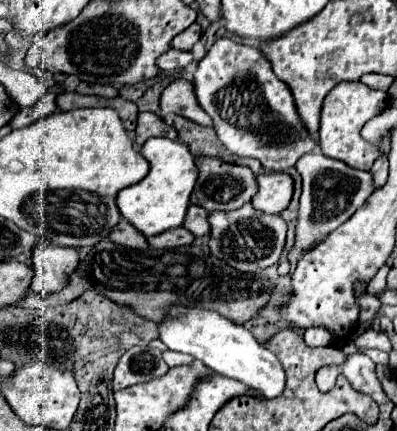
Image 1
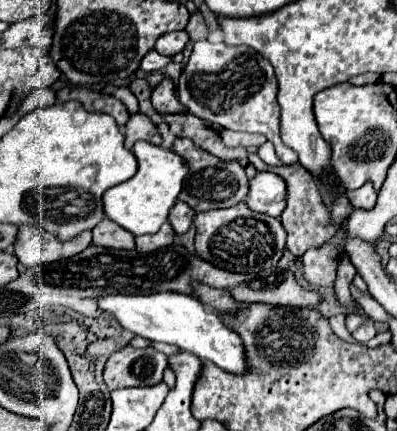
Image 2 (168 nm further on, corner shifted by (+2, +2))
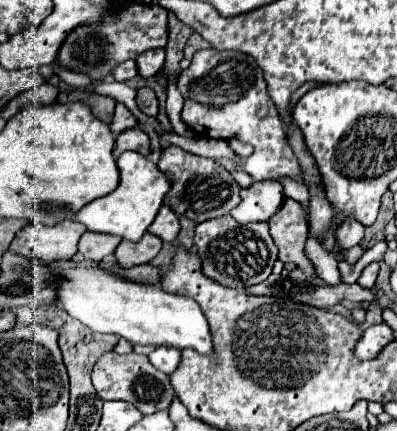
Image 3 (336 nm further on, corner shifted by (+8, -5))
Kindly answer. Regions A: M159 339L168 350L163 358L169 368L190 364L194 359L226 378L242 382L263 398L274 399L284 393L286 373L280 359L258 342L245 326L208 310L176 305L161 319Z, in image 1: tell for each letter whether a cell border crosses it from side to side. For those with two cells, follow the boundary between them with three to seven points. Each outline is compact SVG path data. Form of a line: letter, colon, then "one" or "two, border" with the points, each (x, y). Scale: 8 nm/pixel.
A: two, border (168, 349), (188, 353), (195, 358)

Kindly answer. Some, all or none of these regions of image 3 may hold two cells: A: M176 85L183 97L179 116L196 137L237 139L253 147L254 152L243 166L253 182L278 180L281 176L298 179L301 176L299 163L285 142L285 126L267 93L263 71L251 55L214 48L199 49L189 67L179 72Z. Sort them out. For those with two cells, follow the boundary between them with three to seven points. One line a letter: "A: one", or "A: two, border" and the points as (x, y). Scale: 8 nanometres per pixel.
A: one

